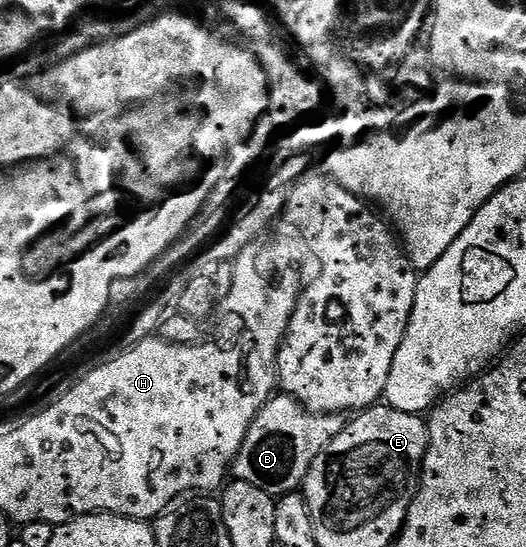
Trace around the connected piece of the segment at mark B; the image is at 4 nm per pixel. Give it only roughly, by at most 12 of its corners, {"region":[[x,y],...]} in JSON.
{"region":[[273,395],[231,475],[295,493],[345,421]]}

